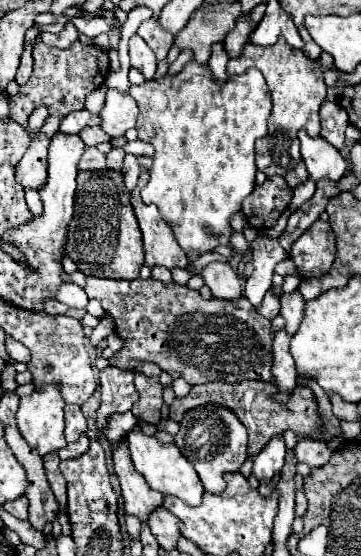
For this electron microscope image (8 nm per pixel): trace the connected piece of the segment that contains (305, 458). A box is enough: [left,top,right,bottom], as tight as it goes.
[294,438,332,468]

